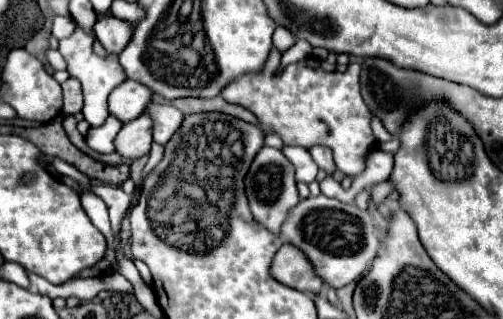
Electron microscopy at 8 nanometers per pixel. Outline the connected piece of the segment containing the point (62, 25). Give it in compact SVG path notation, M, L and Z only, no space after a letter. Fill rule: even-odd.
M55 17L53 21L53 35L57 39L63 39L63 37L69 37L73 31L75 31L75 21L71 17Z

